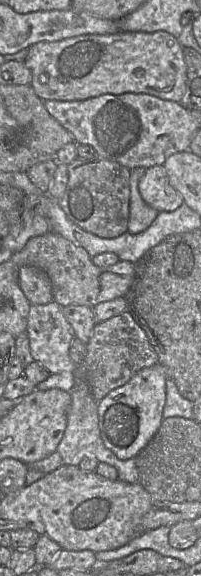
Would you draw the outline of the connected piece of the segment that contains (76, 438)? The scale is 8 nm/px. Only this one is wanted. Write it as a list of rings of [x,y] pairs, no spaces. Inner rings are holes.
[[[77,382],[71,391],[72,404],[68,410],[67,426],[63,437],[57,447],[63,464],[78,466],[85,457],[95,458],[98,462],[104,462],[113,466],[118,473],[117,479],[130,484],[138,483],[135,458],[120,460],[103,444],[99,431],[99,421],[96,400],[85,389],[86,382]]]

